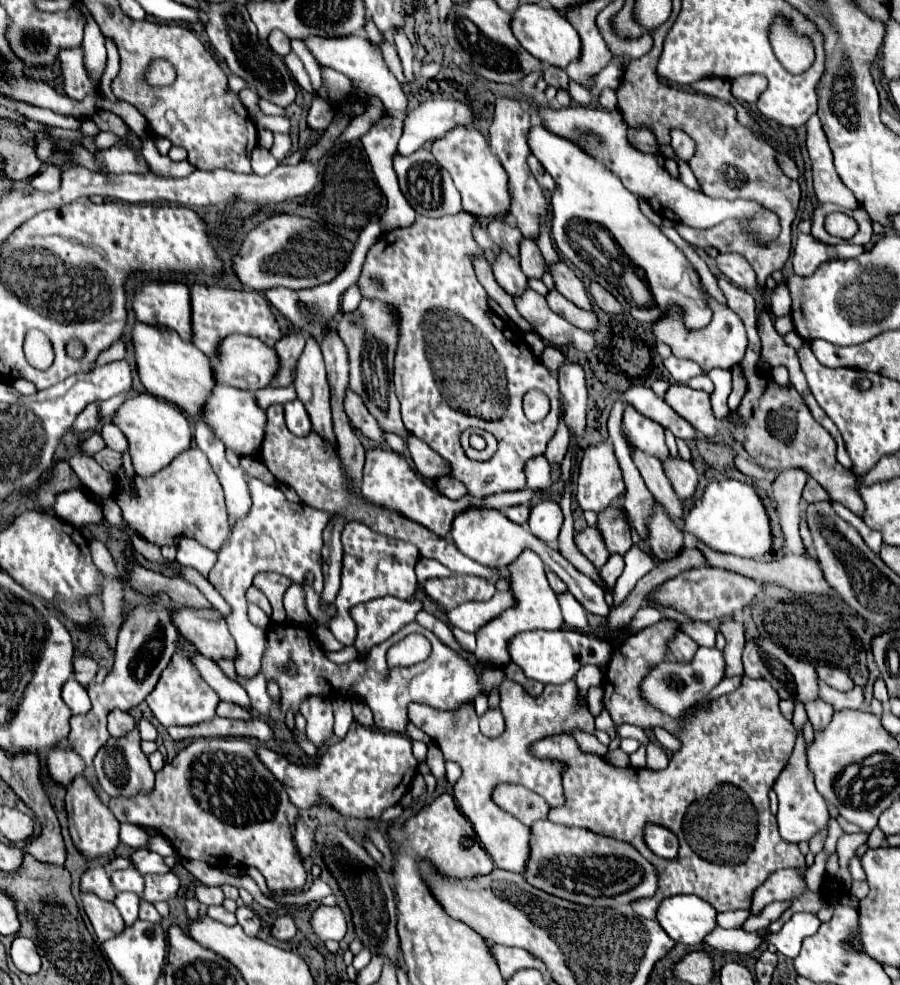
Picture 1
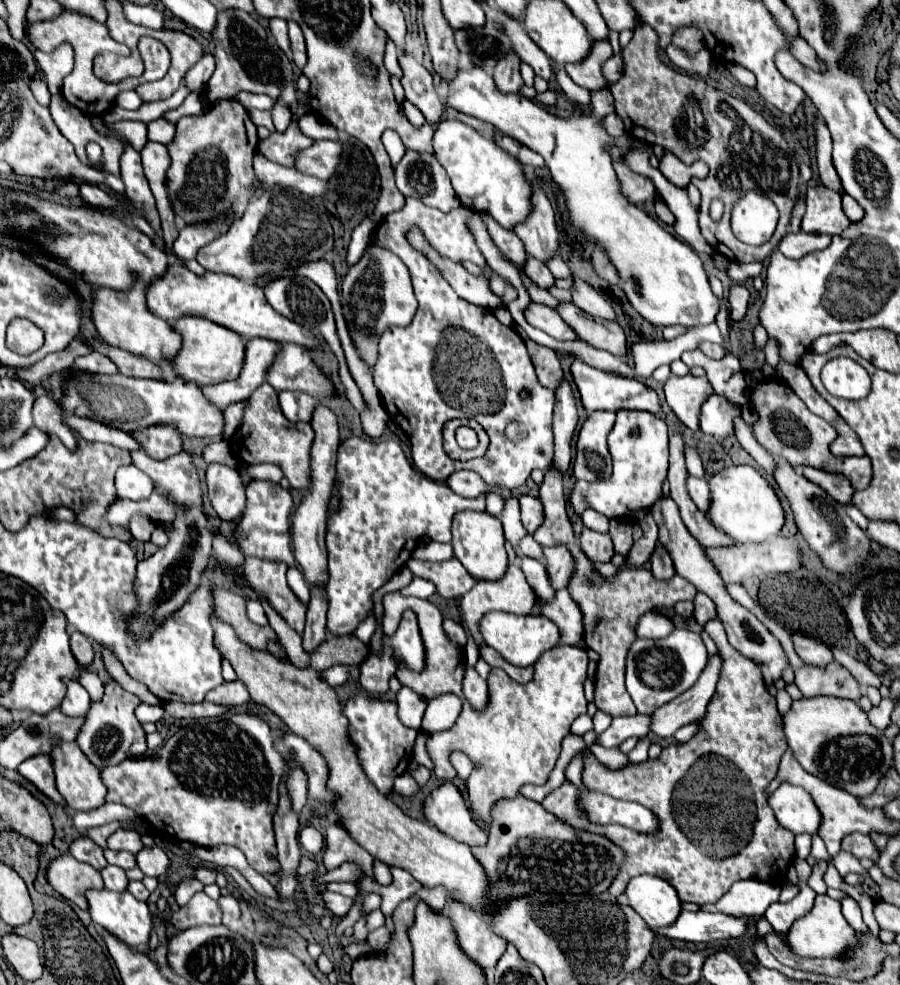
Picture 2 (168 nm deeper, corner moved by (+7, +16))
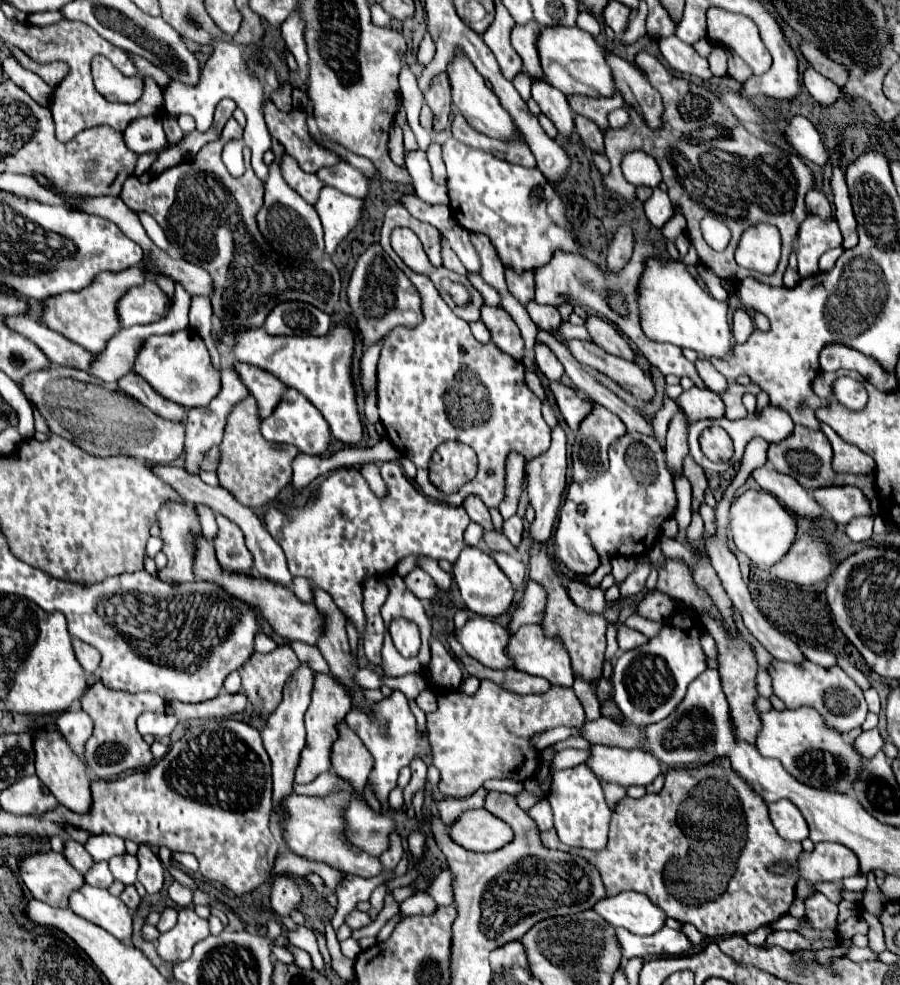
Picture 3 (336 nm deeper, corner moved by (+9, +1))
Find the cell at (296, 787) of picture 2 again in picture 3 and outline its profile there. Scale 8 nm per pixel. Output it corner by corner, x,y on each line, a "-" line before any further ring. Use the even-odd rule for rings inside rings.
317,673
317,679
313,681
313,695
311,705
305,713
305,727
307,727
307,743
301,751
301,761
295,771
295,783
311,783
317,775
331,771
331,747
337,739
337,725
345,719
345,715
351,711
353,703
349,693
327,673

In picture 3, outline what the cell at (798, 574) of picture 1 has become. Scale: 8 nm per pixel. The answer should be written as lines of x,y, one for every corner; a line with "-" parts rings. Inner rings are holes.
677,411
669,423
667,431
667,447
665,447
665,457
667,457
667,467
669,471
681,473
681,465
685,455
689,453
687,449
687,419
683,411

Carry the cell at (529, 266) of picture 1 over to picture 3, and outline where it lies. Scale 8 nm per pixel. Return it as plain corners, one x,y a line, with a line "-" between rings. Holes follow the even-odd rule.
531,301
527,307
527,313
533,319
533,323
547,333
555,333
555,327
561,325
561,317
555,307
543,307
543,305
537,305
535,301

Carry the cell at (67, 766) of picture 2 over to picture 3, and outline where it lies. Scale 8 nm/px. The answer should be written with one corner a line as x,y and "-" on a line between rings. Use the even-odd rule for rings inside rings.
39,729
39,733
33,737
33,749
35,749
37,777
47,785
47,789
55,795
55,799
75,813
89,811
91,779
87,777
87,771
81,759
71,751
69,743
65,743
65,737
57,729

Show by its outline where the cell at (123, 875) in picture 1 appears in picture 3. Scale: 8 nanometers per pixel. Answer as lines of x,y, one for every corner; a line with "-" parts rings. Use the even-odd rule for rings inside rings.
125,853
121,857
109,859
109,869
111,869
113,877
119,879
119,881
123,881
125,885
133,885
135,883
135,879
137,879
137,867
139,867
137,857
129,855
129,853

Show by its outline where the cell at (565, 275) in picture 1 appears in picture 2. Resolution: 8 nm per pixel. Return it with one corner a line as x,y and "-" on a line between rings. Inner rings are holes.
571,276
571,280
573,280
573,284
569,290
571,290
571,298
573,298
575,306
579,306
583,312
587,312
591,316
615,320
613,308
607,304
607,300
593,286
589,286
585,280
581,280
577,276

